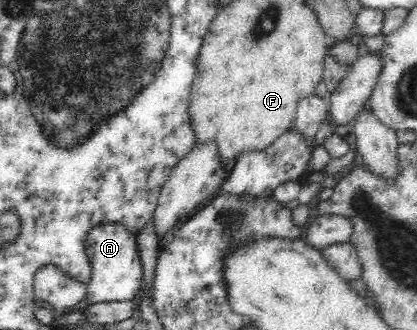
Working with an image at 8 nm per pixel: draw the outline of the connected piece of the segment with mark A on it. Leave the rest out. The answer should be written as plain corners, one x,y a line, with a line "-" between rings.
106,223
92,227
84,246
91,264
90,280
84,304
113,303
115,301
138,301
144,291
143,270
137,250
137,234
119,223

